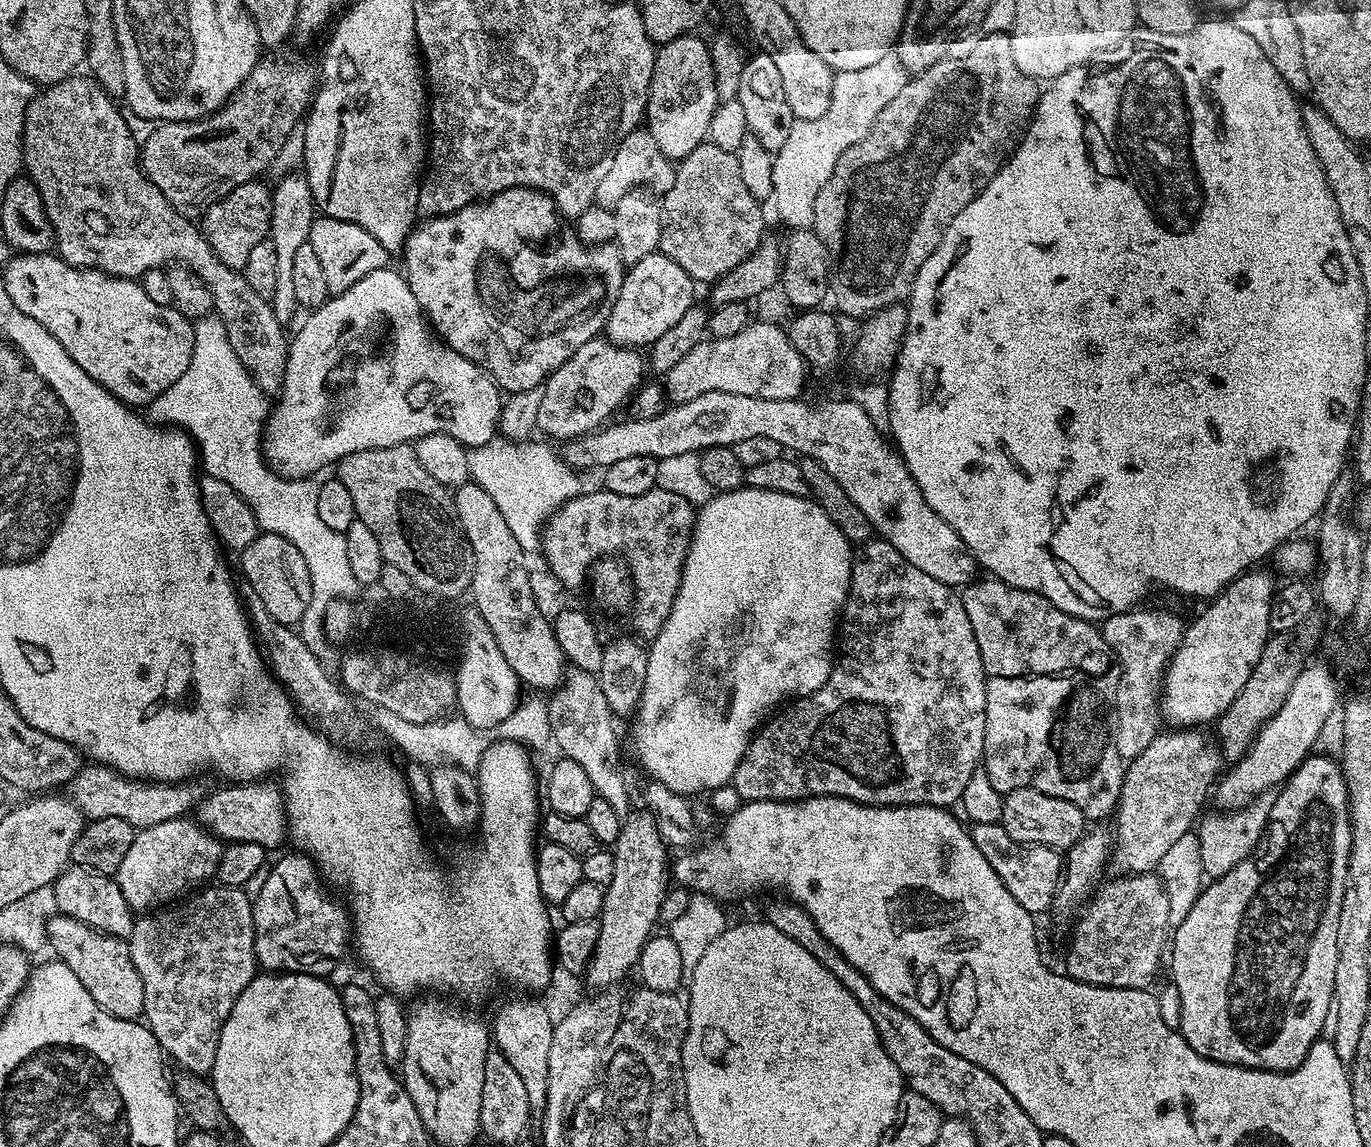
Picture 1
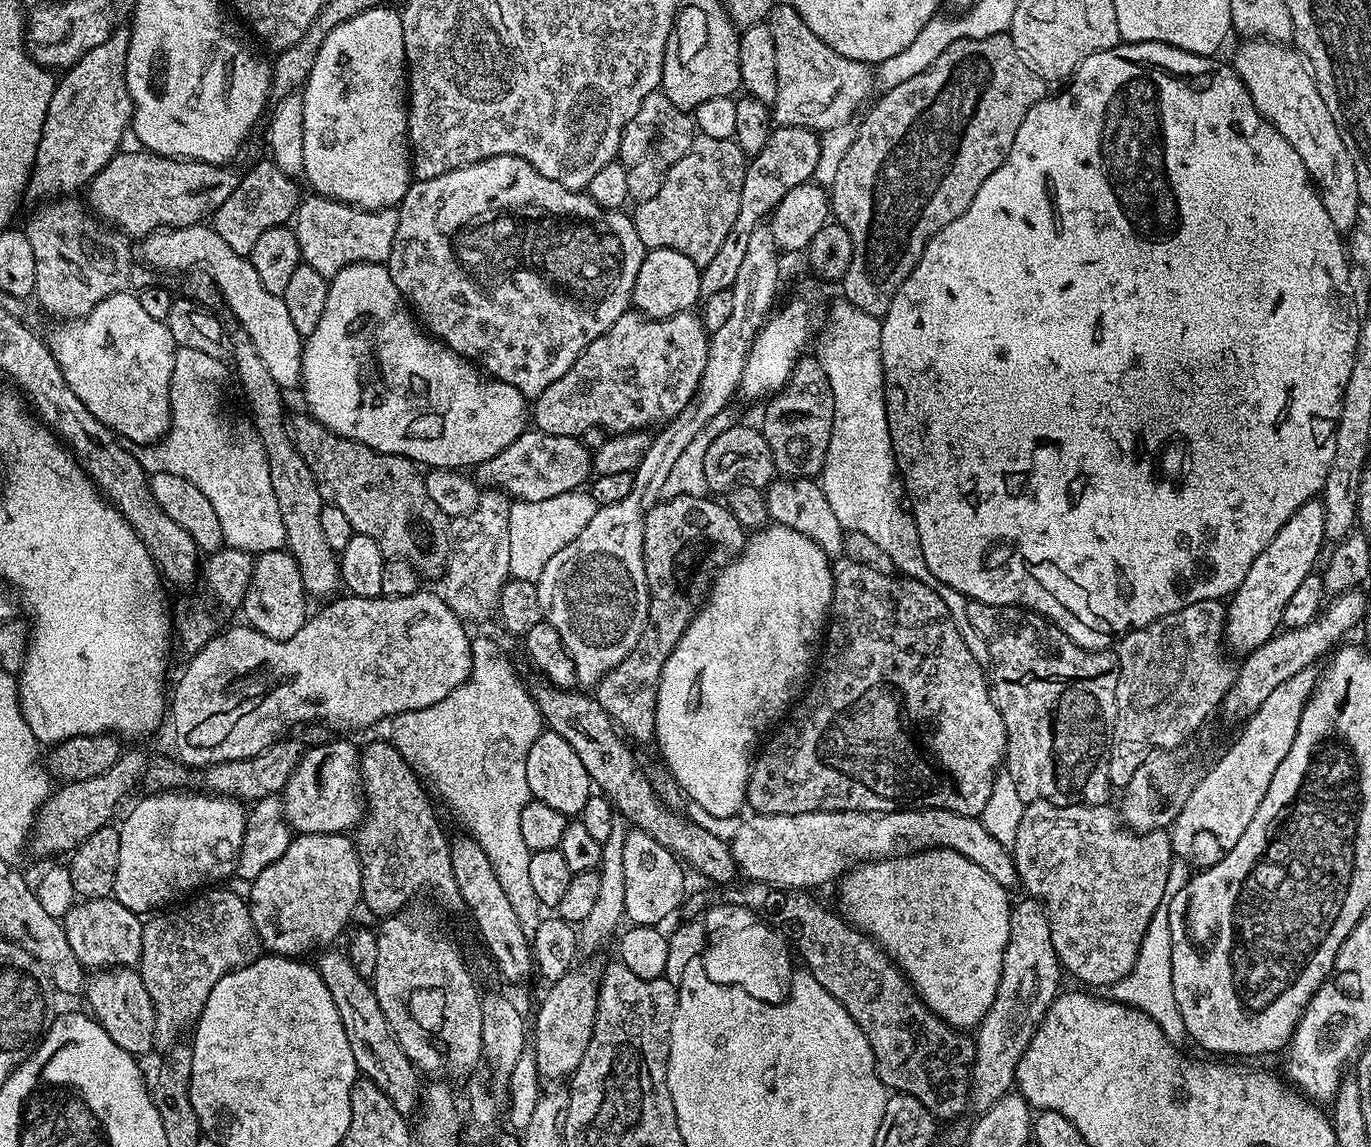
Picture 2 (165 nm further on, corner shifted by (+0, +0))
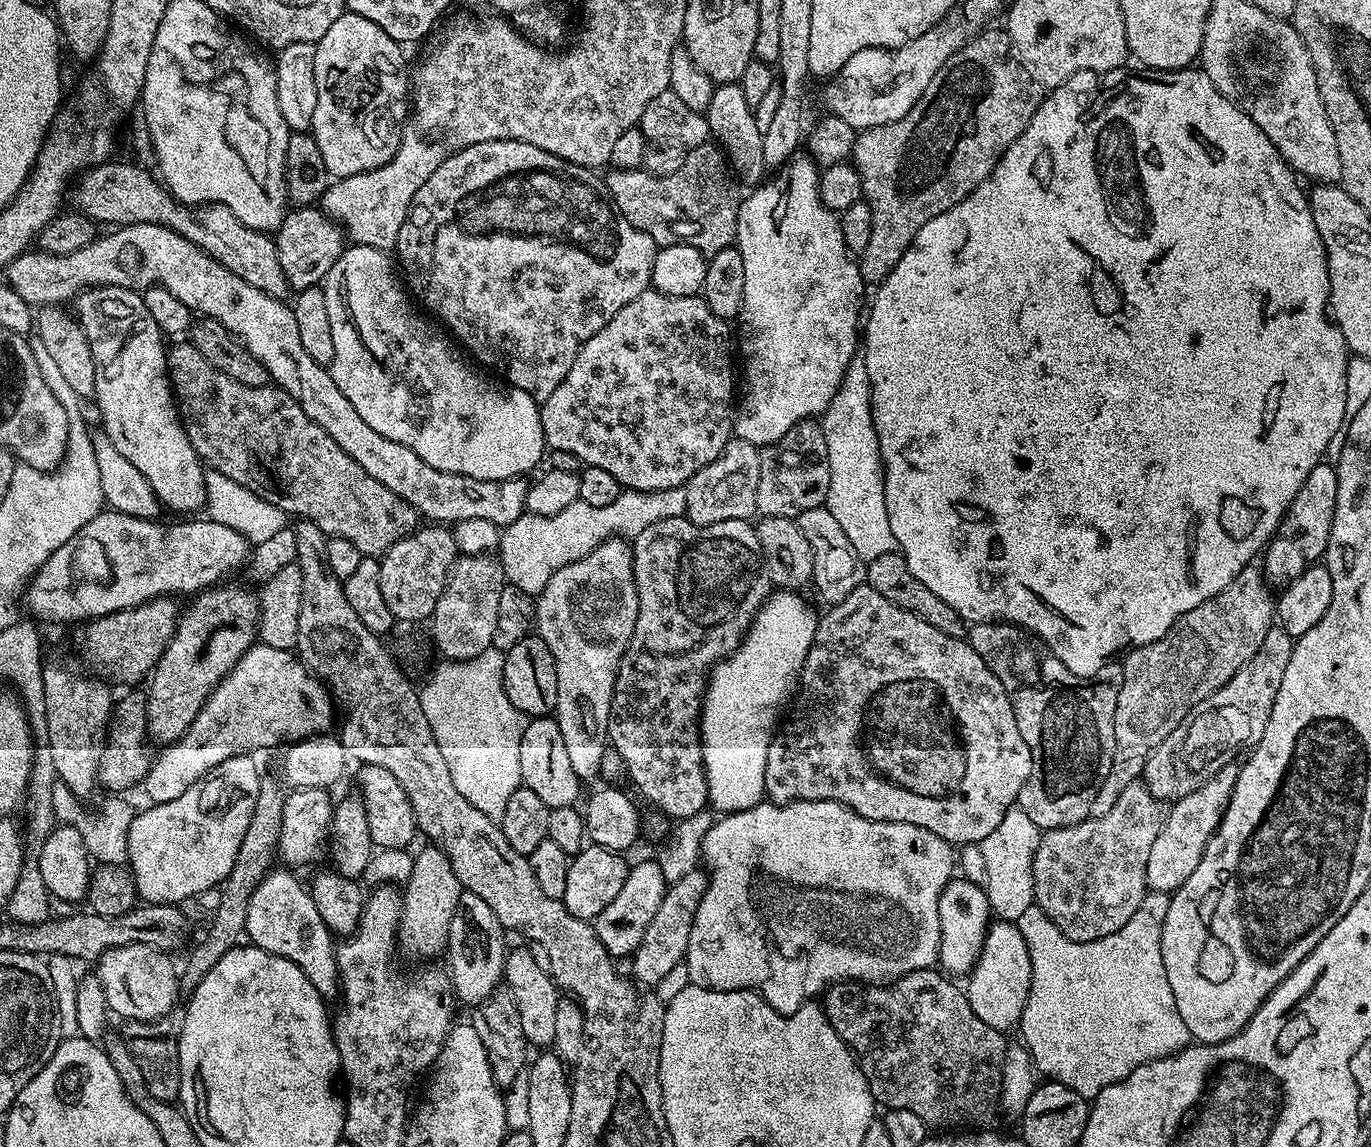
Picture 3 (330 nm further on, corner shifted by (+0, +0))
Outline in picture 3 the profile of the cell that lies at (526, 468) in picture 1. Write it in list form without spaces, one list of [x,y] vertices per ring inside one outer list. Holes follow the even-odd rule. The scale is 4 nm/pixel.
[[[671,488],[657,492],[621,491],[610,506],[590,506],[590,502],[580,499],[570,502],[566,510],[558,510],[553,516],[520,516],[513,524],[503,525],[500,534],[498,559],[504,568],[505,581],[511,587],[539,597],[540,592],[550,582],[553,572],[578,558],[586,558],[602,542],[613,539],[617,534],[624,538],[634,538],[646,526],[662,522],[662,518],[674,518],[686,513],[684,488]]]

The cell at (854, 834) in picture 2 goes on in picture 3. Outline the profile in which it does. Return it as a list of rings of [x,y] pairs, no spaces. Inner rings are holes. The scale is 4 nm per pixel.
[[[693,870],[682,874],[682,878],[671,881],[668,891],[662,898],[662,906],[654,913],[650,926],[646,926],[646,934],[642,934],[642,942],[638,942],[635,952],[630,957],[632,972],[630,976],[637,985],[655,986],[674,970],[674,966],[685,963],[690,942],[690,930],[694,926],[694,914],[702,902],[708,889],[708,876]]]

